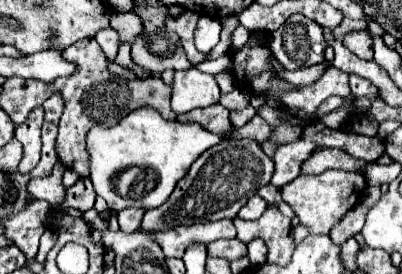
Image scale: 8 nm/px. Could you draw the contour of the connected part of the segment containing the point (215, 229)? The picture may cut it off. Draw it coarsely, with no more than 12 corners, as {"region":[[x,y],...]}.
{"region":[[232,220],[176,226],[156,234],[168,258],[188,244],[232,238]]}

